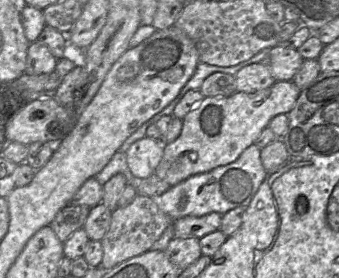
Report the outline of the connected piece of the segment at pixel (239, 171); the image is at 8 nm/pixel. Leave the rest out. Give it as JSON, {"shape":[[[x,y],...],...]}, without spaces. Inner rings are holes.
{"shape":[[[252,144],[234,162],[209,172],[192,175],[170,187],[162,195],[151,198],[173,221],[185,216],[200,217],[211,212],[223,215],[236,207],[246,208],[267,176],[260,159],[260,151],[259,147]]]}

